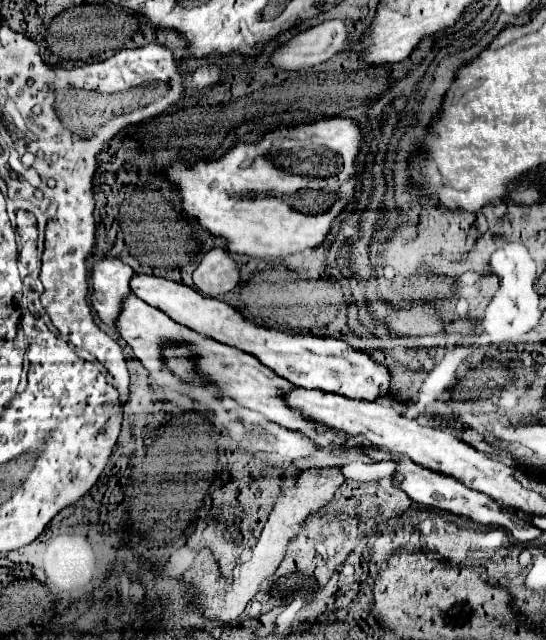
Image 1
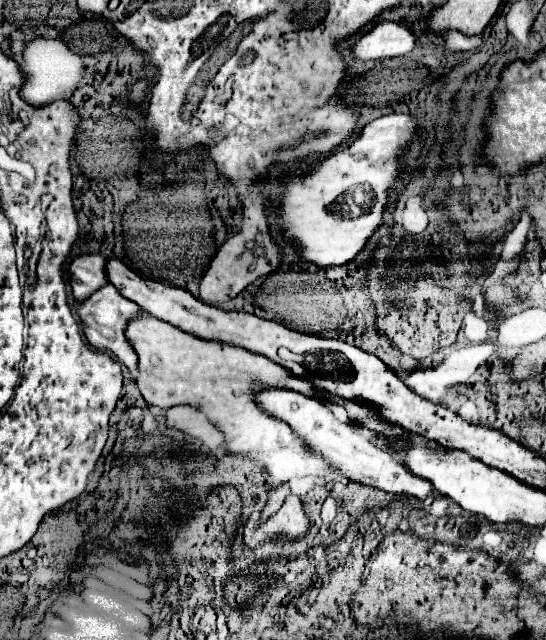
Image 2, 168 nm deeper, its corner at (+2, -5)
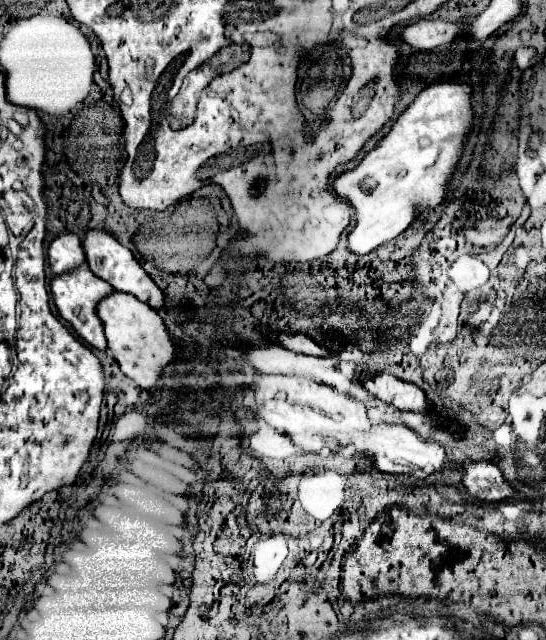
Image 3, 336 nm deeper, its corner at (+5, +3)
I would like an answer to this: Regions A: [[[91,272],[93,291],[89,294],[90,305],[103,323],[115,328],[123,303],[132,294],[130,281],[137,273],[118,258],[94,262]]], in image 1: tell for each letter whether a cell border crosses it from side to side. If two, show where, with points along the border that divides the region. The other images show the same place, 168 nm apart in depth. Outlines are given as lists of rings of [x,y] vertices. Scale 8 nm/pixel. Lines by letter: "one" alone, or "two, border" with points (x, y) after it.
A: one

